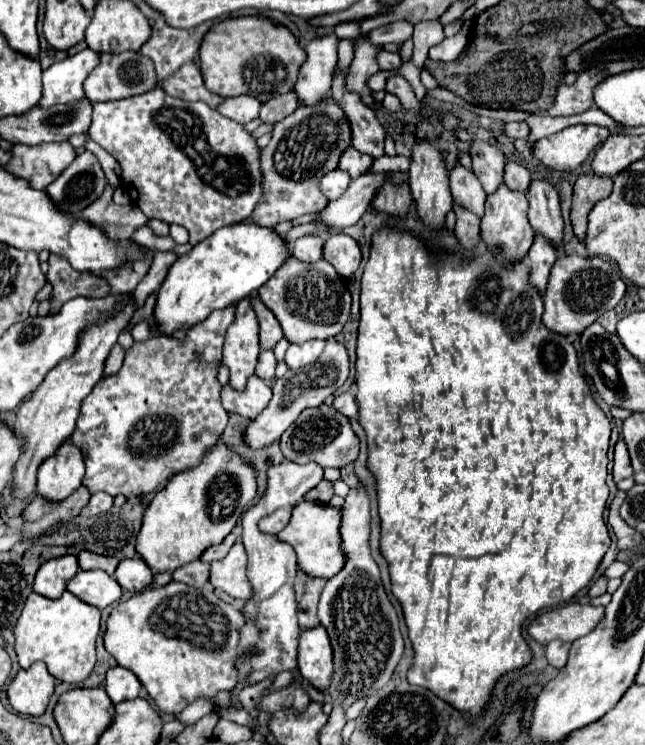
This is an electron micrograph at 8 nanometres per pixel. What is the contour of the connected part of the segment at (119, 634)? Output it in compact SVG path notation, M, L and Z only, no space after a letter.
M172 580L162 588L148 588L120 602L108 616L104 646L120 666L132 670L140 678L162 712L180 714L198 696L214 700L218 690L232 690L236 686L236 668L232 660L236 658L240 624L244 624L242 612L216 598L210 586L194 590Z

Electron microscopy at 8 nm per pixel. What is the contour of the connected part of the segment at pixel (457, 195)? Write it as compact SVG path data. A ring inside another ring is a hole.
M456 166L450 172L450 190L452 190L454 204L474 212L478 218L484 216L486 194L470 170L466 170L464 166Z

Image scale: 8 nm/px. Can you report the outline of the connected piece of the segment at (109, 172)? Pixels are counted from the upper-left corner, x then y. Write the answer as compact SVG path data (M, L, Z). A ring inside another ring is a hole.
M88 132L85 133L87 138L85 148L92 153L94 153L100 165L105 173L105 176L108 180L109 184L112 186L119 186L122 180L121 177L121 168L116 159L111 155L108 154L102 147L96 144L89 136Z

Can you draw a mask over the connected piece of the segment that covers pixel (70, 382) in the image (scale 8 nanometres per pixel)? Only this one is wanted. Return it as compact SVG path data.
M124 312L124 314L126 316L108 320L108 324L98 324L98 326L86 328L84 338L80 340L74 356L70 356L68 360L62 360L56 368L52 368L52 372L48 372L48 376L36 388L36 392L26 402L22 402L20 408L16 410L14 432L18 438L24 440L24 448L22 448L22 454L12 472L12 486L10 486L12 498L28 500L34 496L38 466L72 436L72 432L76 428L80 404L82 404L84 396L90 394L94 384L102 378L104 360L106 360L110 348L116 344L118 334L128 324L128 320L134 312Z

